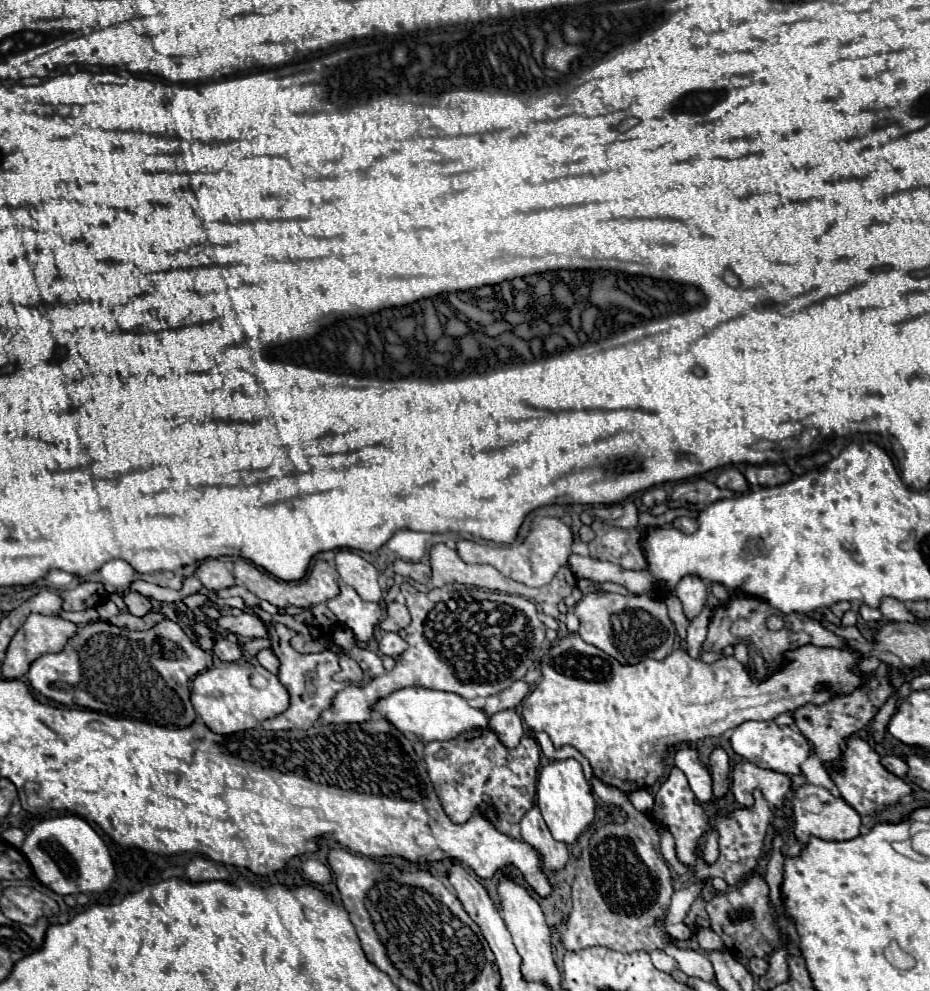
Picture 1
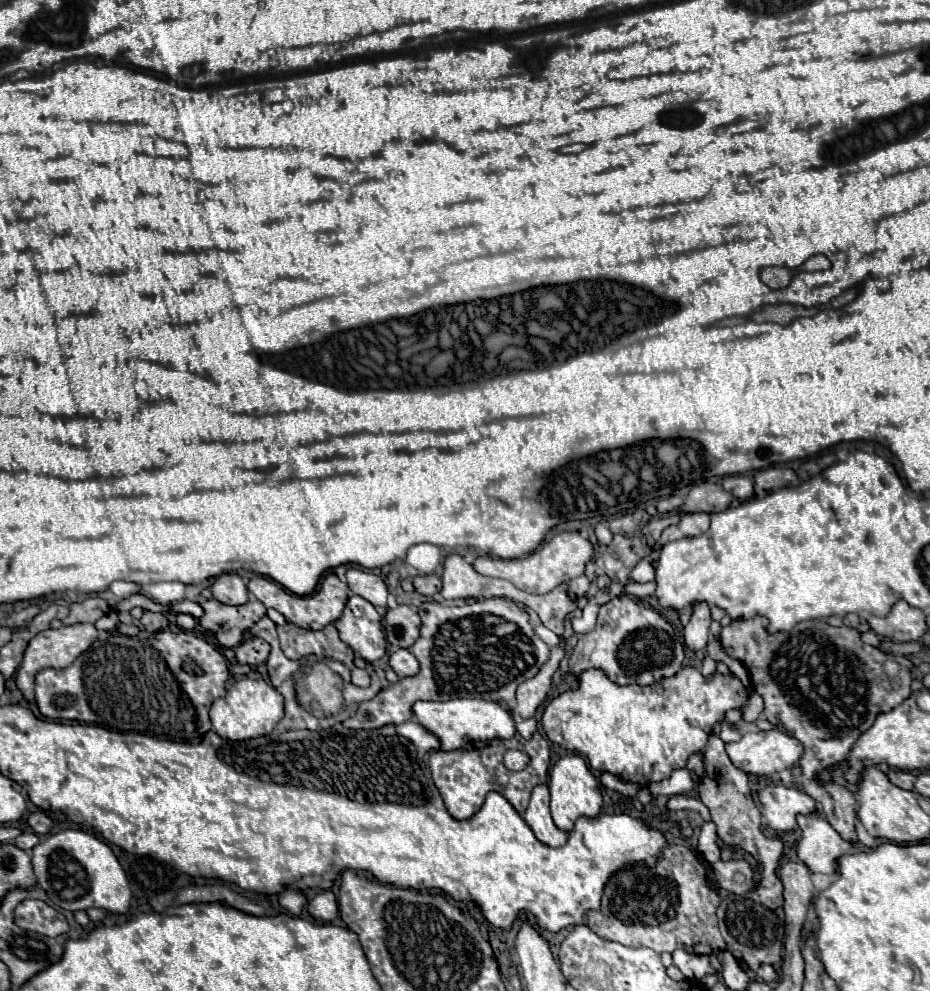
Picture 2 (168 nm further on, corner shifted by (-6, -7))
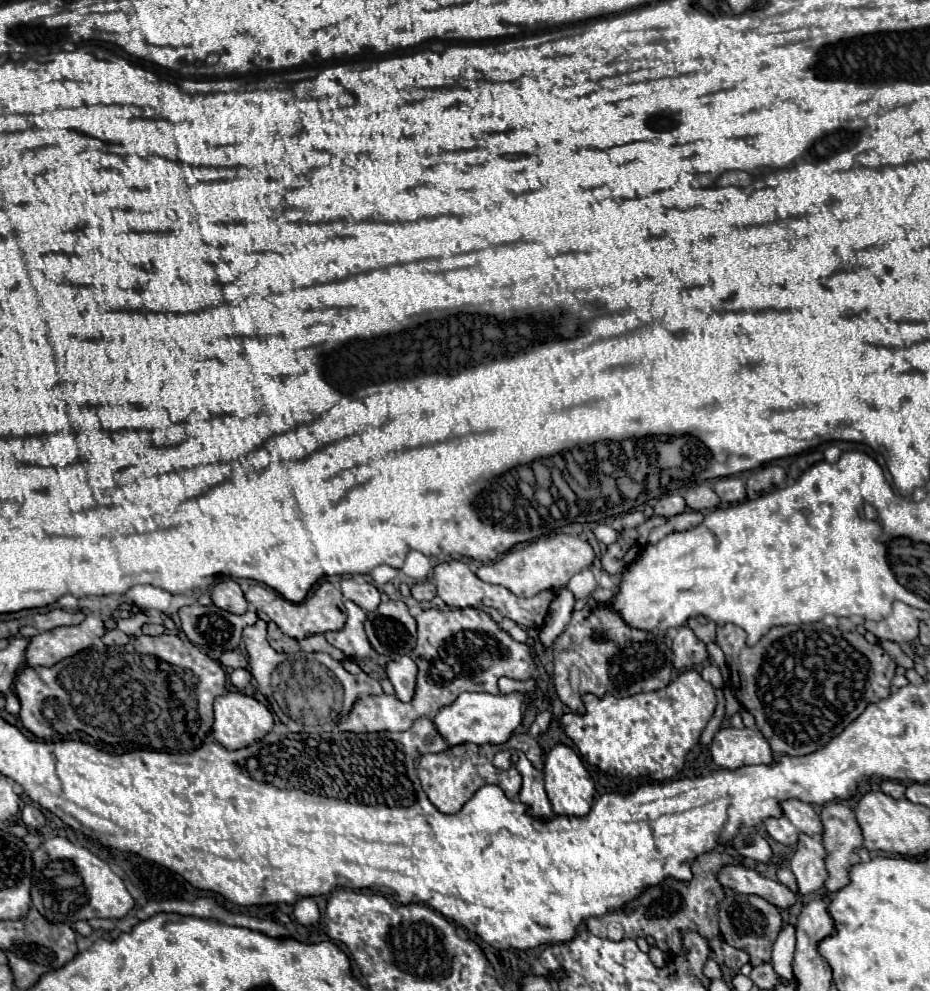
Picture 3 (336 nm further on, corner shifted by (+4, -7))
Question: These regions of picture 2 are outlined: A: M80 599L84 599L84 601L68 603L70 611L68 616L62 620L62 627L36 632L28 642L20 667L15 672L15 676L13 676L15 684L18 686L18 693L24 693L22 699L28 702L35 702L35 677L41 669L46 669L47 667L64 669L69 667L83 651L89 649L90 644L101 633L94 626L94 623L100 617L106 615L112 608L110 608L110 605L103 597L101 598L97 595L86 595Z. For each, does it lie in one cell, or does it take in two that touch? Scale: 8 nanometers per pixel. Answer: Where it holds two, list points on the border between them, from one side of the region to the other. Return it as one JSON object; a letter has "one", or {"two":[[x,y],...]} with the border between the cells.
{"A":{"two":[[63,624],[75,622],[90,622],[93,624]]}}

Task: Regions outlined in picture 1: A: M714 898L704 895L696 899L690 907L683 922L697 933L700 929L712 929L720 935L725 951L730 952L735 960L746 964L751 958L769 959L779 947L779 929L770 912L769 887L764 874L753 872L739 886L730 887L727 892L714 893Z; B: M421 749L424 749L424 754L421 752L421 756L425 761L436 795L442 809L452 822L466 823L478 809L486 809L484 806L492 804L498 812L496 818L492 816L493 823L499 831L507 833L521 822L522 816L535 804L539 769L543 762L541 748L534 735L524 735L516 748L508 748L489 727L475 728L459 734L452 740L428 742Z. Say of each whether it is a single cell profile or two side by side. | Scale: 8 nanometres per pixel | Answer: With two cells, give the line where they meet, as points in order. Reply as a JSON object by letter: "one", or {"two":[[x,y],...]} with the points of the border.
{"A":{"two":[[708,898],[704,908],[711,928]]},"B":"one"}

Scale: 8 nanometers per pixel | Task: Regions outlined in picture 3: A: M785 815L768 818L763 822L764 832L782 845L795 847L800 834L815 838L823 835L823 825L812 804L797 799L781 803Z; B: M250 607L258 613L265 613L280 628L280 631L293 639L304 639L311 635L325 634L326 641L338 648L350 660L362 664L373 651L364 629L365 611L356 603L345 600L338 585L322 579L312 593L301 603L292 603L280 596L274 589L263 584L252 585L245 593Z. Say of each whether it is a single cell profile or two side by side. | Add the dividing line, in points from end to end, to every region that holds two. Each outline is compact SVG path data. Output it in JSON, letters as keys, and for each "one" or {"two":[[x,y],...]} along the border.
{"A":"one","B":{"two":[[344,599],[342,601],[346,620],[343,626],[339,630],[329,630],[325,634]]}}

